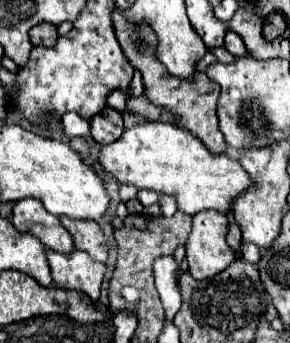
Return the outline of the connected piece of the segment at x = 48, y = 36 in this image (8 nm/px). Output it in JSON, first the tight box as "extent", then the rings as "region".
{"extent":[29,24,57,46],"region":[[[37,24],[29,30],[29,36],[31,36],[31,42],[33,46],[55,46],[57,42],[57,30],[53,24]]]}

